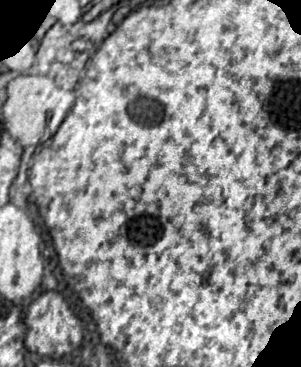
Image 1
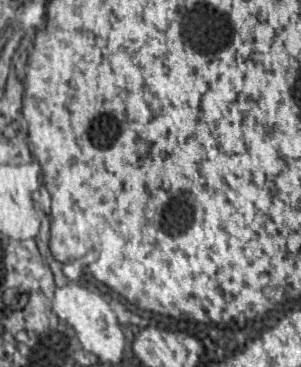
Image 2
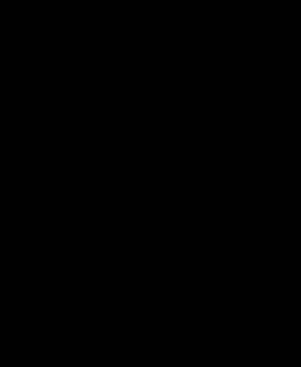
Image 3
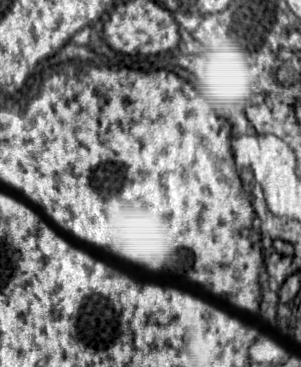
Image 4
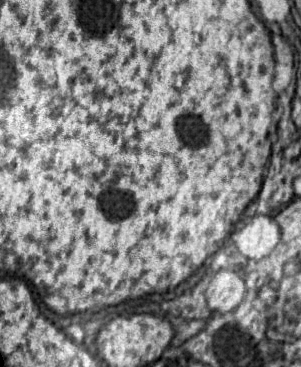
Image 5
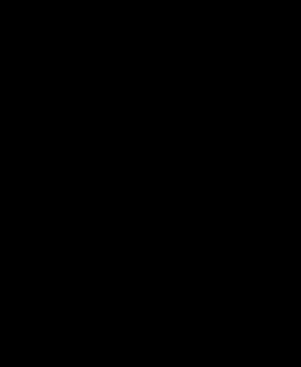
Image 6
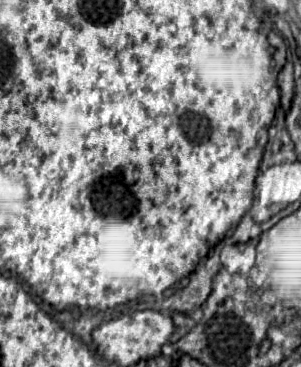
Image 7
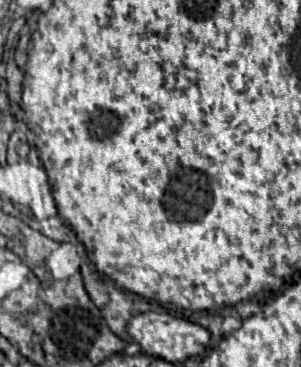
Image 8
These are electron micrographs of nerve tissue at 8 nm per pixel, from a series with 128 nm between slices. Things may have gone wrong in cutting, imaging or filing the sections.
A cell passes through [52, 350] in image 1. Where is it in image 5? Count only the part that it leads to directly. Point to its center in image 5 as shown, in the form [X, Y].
[129, 343]

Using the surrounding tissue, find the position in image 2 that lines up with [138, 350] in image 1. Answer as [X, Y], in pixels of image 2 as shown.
[248, 319]

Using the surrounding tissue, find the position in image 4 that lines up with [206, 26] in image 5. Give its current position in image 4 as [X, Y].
[205, 328]

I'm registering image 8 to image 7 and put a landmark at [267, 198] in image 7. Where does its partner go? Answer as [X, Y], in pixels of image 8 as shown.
[33, 198]

